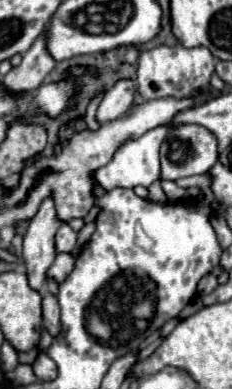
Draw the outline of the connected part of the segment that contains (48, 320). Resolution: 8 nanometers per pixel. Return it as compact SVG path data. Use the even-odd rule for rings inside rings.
M43 293L43 327L51 333L51 335L59 335L59 305L57 305L57 297L51 293Z

